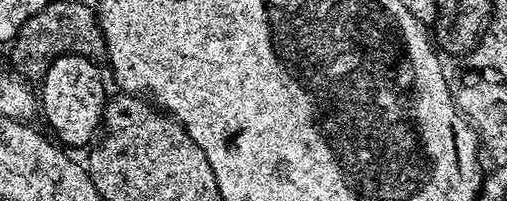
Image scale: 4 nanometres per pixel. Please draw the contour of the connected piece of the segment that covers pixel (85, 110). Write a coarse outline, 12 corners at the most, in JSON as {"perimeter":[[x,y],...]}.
{"perimeter":[[61,55],[40,80],[53,138],[85,148],[108,90],[93,59]]}

